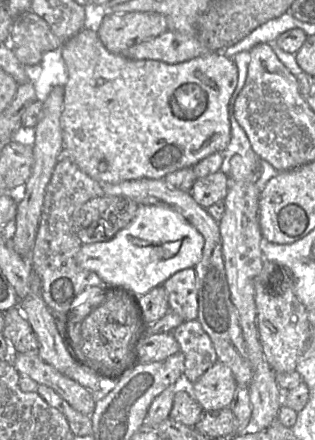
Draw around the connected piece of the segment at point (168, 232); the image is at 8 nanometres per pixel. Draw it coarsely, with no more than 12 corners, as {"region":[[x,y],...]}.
{"region":[[139,205],[78,265],[142,296],[194,268],[205,239],[180,213]]}

